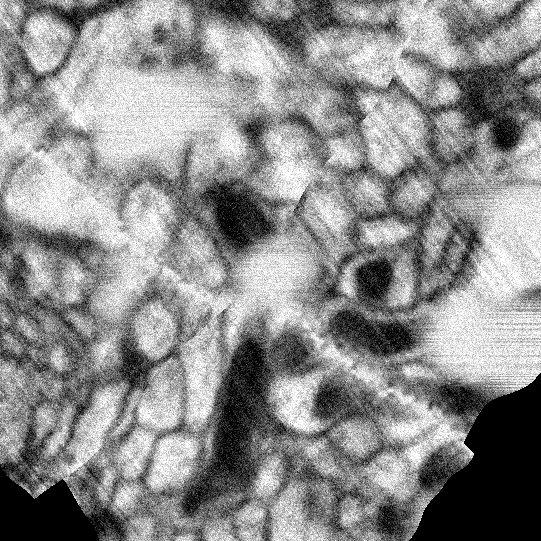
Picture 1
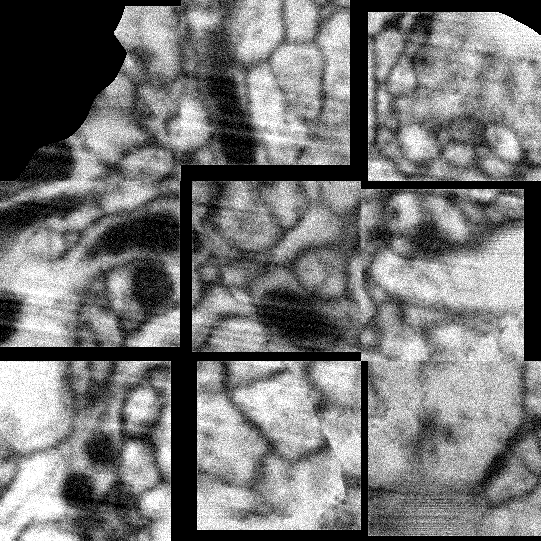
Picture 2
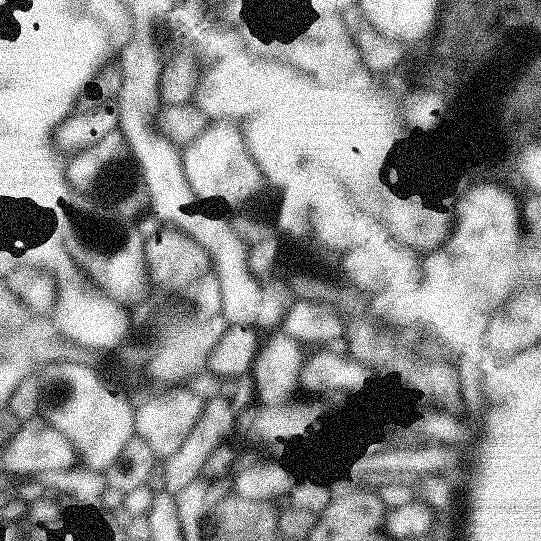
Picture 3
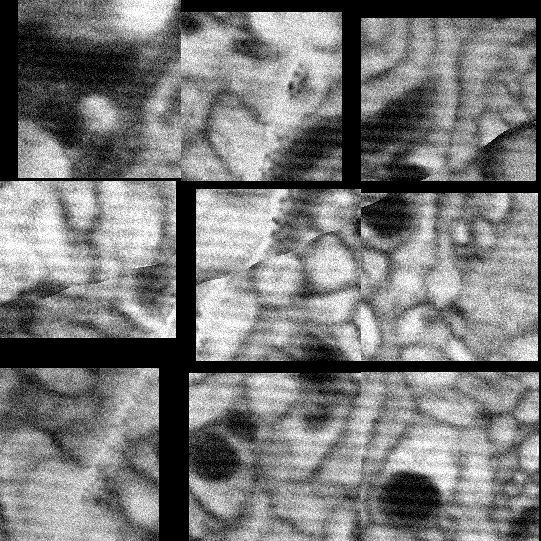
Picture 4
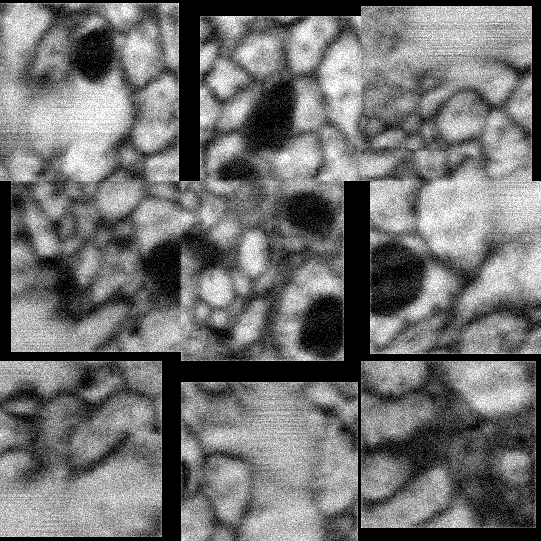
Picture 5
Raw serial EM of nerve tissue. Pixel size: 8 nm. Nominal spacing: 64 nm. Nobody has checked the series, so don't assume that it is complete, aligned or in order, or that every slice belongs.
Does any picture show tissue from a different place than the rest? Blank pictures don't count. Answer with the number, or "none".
none

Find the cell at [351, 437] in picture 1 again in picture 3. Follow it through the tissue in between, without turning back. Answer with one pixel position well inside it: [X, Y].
[35, 281]

